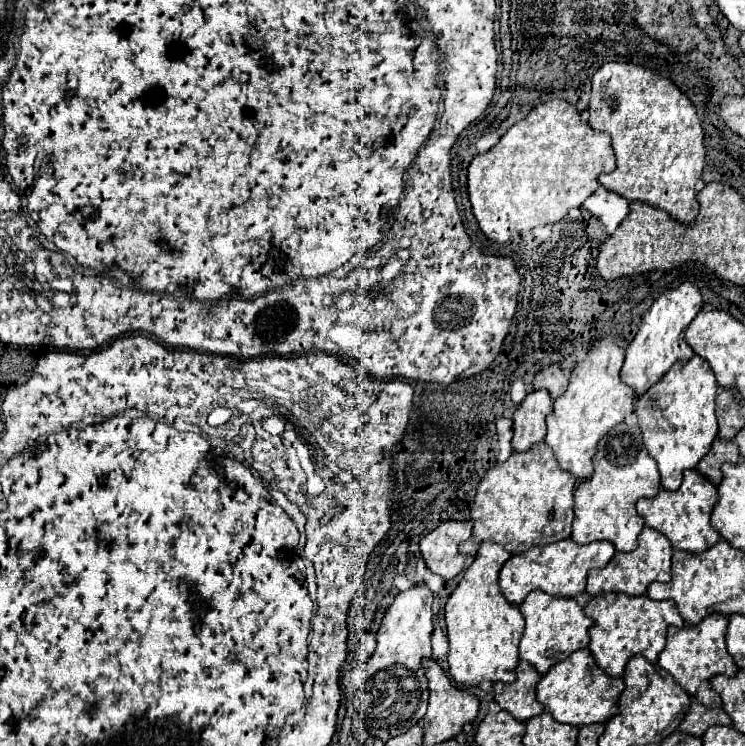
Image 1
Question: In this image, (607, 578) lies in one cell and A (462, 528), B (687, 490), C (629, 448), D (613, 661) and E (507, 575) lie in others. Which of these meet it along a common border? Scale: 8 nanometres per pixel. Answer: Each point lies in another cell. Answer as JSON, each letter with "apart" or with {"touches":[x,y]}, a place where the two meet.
{"A":"apart","B":{"touches":[663,534]},"C":{"touches":[637,543]},"D":{"touches":[619,592]},"E":{"touches":[597,568]}}

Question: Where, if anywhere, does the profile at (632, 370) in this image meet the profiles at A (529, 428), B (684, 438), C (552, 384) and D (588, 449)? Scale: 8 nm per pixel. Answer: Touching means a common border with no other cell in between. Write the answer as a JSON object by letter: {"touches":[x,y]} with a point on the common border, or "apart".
{"A":"apart","B":{"touches":[664,375]},"C":"apart","D":{"touches":[622,380]}}

